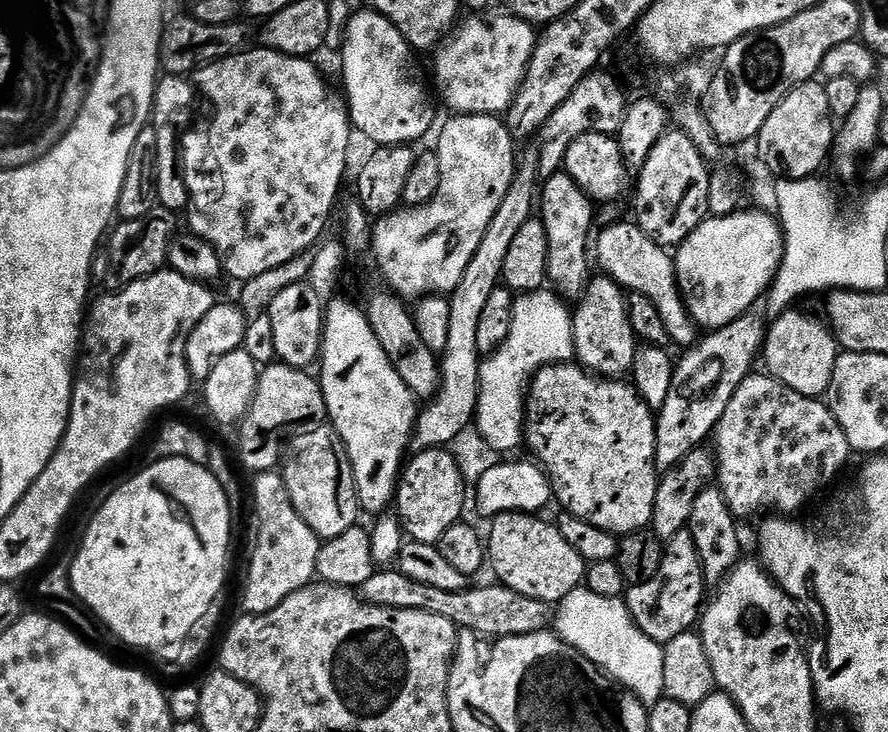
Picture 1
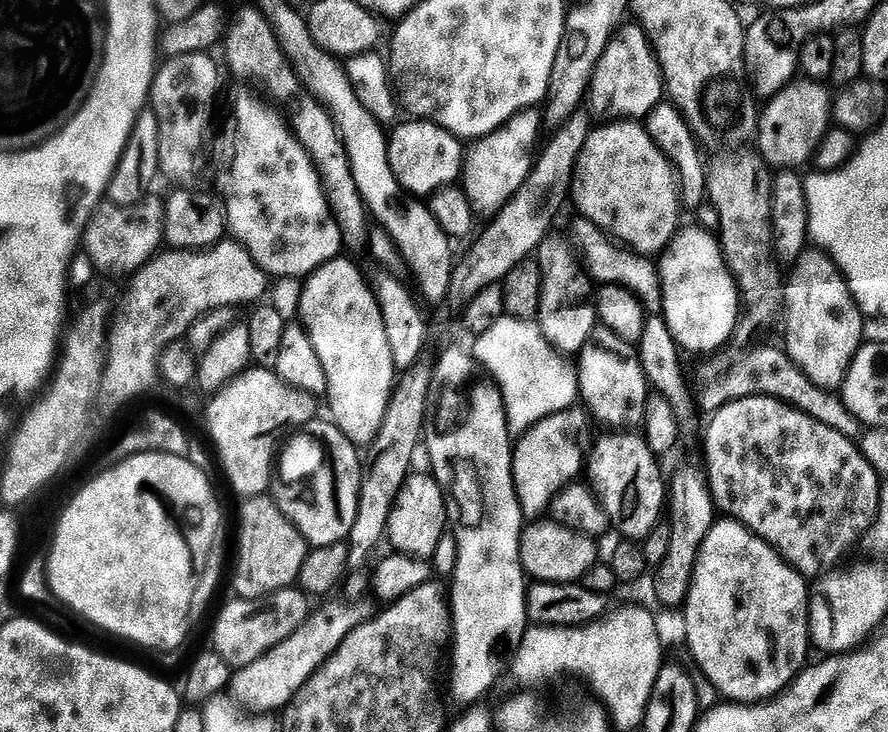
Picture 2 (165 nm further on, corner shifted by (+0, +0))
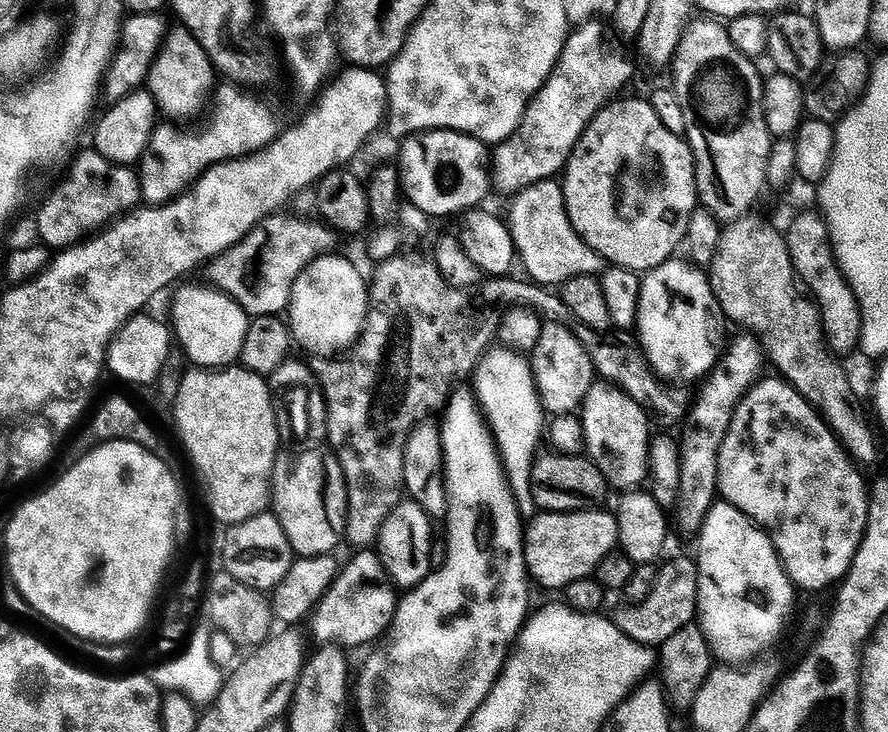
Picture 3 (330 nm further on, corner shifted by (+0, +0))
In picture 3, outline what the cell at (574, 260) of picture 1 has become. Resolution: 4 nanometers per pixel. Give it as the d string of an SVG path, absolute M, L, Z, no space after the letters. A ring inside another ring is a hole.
M545 323L538 346L530 353L532 376L549 417L571 416L581 411L586 394L594 383L590 354L584 349L577 333L564 324Z

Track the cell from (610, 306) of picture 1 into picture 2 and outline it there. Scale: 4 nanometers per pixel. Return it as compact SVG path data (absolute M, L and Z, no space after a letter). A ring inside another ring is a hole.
M589 342L578 354L580 377L579 399L591 419L605 424L608 430L632 430L644 418L644 407L650 395L650 385L644 376L644 367L635 355L627 356L608 344Z

